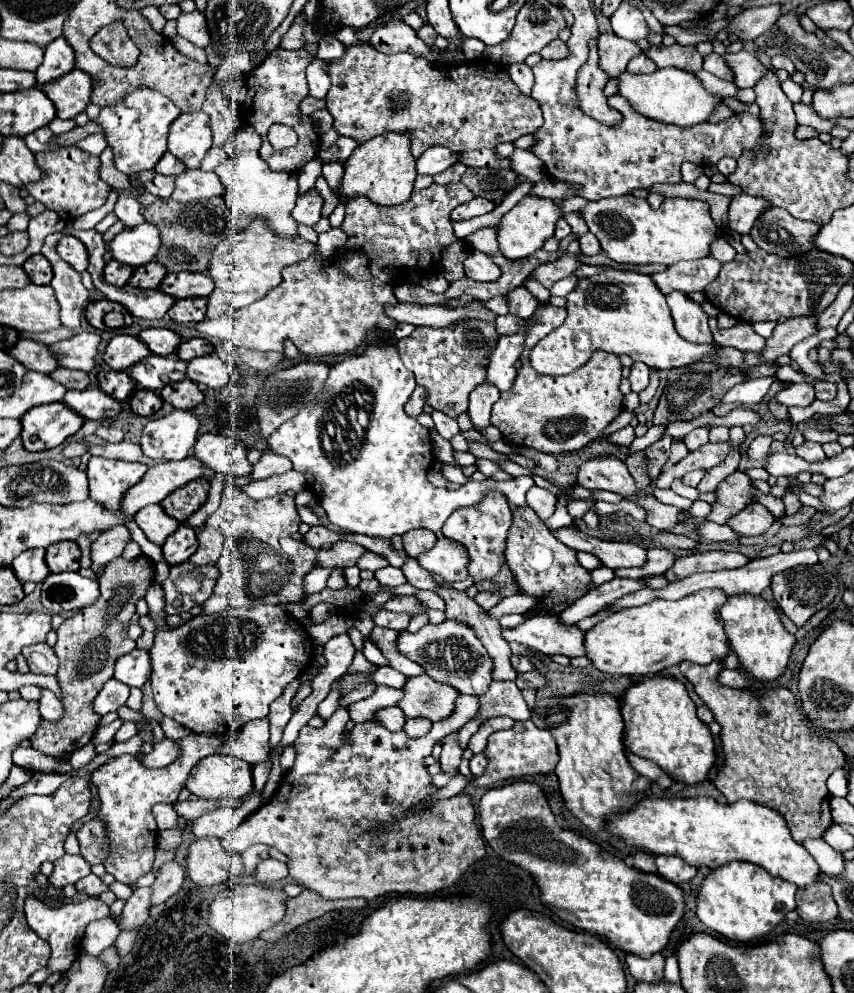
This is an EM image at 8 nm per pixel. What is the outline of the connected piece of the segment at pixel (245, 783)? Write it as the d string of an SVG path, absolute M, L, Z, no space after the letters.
M212 754L192 768L186 788L206 800L242 798L252 790L252 770L250 764L240 758Z

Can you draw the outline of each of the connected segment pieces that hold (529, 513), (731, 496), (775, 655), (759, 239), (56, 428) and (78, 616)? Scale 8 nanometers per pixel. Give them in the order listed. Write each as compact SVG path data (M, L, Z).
M514 506L512 510L512 526L508 530L508 548L506 548L506 564L514 572L514 578L524 594L536 594L538 598L548 598L540 606L556 606L554 612L564 610L564 606L572 604L574 598L586 594L586 586L590 584L590 572L584 570L578 560L576 552L558 542L546 524L536 516L530 506Z
M734 472L724 478L716 488L716 502L712 504L712 514L708 520L716 524L726 524L732 514L738 514L744 506L758 502L754 496L752 480L744 472Z
M762 594L728 596L728 600L720 606L720 618L724 620L726 636L732 644L732 650L738 654L744 672L748 672L752 678L762 682L774 680L784 672L790 650L794 646L794 636L786 632L770 600L766 600Z
M770 206L764 210L764 214L758 216L756 224L750 230L750 236L762 250L770 254L792 256L814 248L810 238L816 234L816 230L818 224L798 220L784 208Z
M62 402L34 406L22 418L22 446L30 452L48 450L60 446L68 436L76 434L84 424L84 418L78 418L76 412L68 410Z
M140 556L132 562L126 562L124 558L112 560L112 564L106 566L102 576L98 578L100 584L100 596L94 604L84 606L80 612L70 616L62 622L62 626L56 630L58 642L56 642L56 656L60 660L56 680L62 688L62 706L64 716L56 722L44 720L40 722L38 730L28 738L34 750L40 750L42 754L54 756L62 762L68 762L72 752L86 746L100 722L100 714L94 712L94 698L102 690L102 686L112 678L112 666L116 658L132 652L136 648L136 642L128 638L128 624L134 616L134 604L138 598L144 598L146 588L154 582L154 570L152 562L146 556Z

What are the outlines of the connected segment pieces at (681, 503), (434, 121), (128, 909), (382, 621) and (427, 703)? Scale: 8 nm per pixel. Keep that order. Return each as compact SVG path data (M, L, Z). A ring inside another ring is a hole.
M655 489L653 493L660 502L674 505L683 510L689 509L693 504L693 501L677 495L671 489Z
M362 42L356 46L346 46L344 56L332 60L328 76L332 86L326 94L326 108L334 118L332 128L340 136L354 138L362 144L378 134L408 132L412 134L410 154L416 160L436 144L446 146L456 154L476 148L496 148L502 142L514 142L524 134L534 134L542 126L542 110L538 102L518 90L504 66L496 66L488 60L462 62L456 66L446 64L442 68L422 56L380 54Z
M136 888L132 892L132 896L126 900L122 908L120 920L116 920L122 932L140 930L144 926L144 922L148 920L148 898L150 898L150 888Z
M378 610L374 616L372 616L374 624L380 626L380 628L390 628L390 630L406 630L408 628L408 622L410 622L410 616L408 614L396 614L396 612L388 612L388 610Z
M428 674L410 676L402 686L404 696L398 700L406 720L428 718L430 722L440 722L454 712L456 698L460 692L446 684L430 678Z

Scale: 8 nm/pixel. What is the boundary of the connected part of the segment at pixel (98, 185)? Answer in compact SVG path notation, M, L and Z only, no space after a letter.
M68 146L68 148L60 148L60 150L38 152L36 164L42 170L42 178L38 182L26 184L24 188L34 200L42 202L48 210L56 212L60 216L60 220L64 220L64 222L70 222L70 218L76 220L82 214L96 210L106 202L110 186L104 184L98 176L98 170L100 170L98 156L92 156L76 146Z

